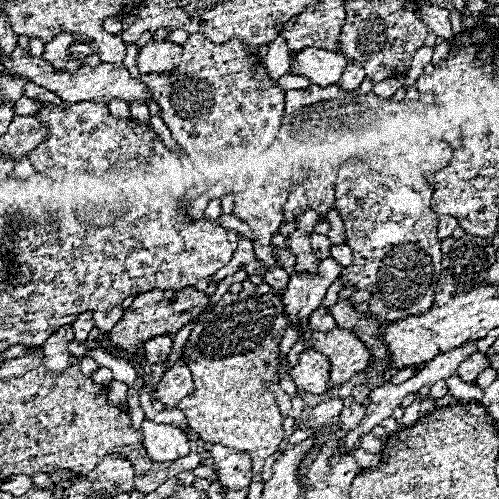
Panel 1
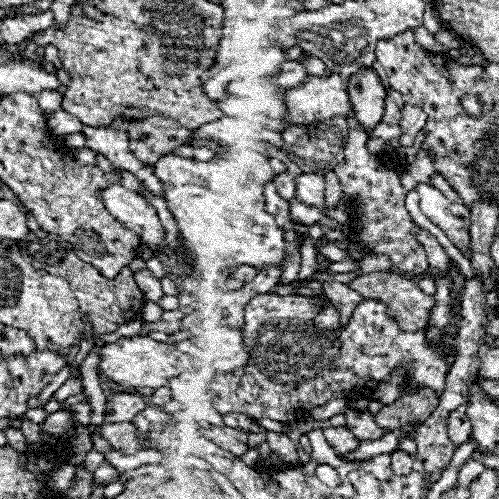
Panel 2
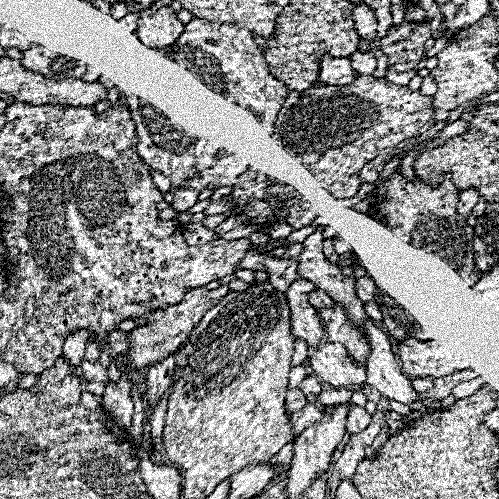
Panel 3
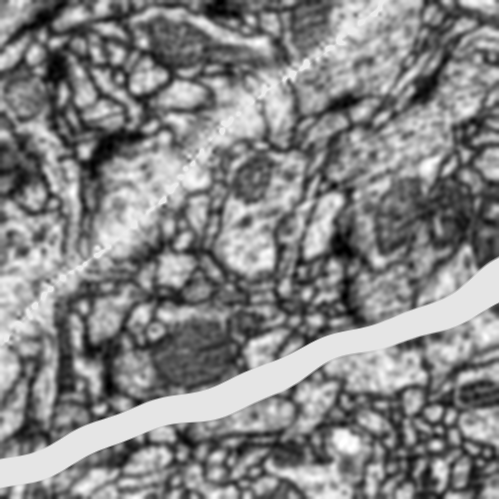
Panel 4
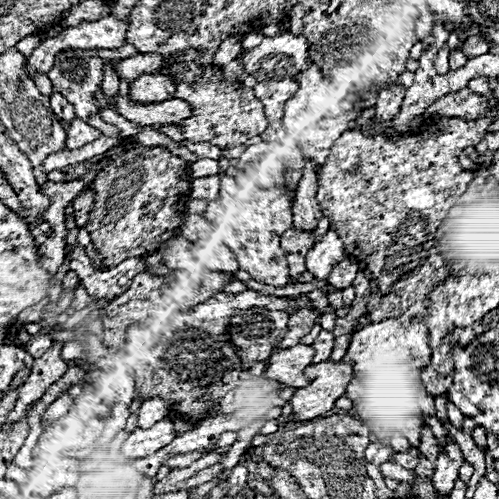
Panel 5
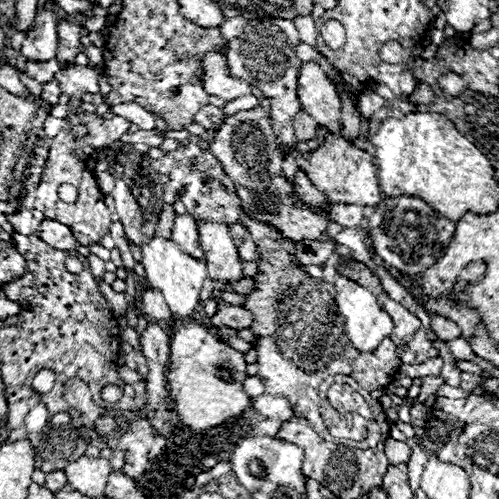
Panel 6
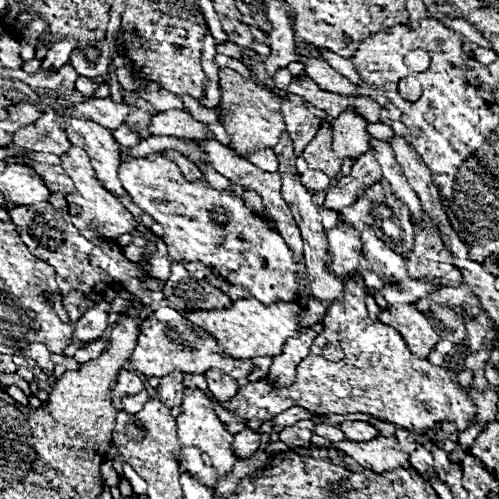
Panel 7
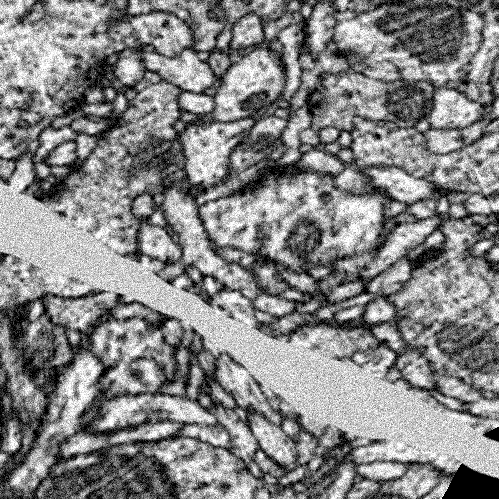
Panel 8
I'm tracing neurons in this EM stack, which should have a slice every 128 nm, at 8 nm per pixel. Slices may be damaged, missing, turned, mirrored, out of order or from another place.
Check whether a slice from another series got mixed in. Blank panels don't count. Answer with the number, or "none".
6

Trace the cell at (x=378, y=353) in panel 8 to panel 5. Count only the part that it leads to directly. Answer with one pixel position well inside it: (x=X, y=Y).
(x=274, y=96)

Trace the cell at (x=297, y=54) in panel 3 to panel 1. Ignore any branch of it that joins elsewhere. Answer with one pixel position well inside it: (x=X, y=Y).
(x=318, y=26)

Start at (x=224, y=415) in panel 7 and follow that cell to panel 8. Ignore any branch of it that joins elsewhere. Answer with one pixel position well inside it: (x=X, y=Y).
(x=149, y=78)

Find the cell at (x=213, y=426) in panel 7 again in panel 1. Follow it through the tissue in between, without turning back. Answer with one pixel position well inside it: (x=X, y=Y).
(x=348, y=357)

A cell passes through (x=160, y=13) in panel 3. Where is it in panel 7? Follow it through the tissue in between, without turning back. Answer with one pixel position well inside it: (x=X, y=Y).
(x=352, y=142)

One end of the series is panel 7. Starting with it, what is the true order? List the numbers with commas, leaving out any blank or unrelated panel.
7, 8, 2, 4, 5, 1, 3

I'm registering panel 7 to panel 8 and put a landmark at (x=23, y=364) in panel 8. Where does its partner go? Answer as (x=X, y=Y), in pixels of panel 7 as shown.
(x=459, y=327)

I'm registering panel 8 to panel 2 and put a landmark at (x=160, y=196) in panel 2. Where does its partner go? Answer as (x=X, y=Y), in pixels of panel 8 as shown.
(x=359, y=203)

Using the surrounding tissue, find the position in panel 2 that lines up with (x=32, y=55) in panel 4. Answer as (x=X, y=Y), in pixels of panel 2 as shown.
(x=462, y=68)

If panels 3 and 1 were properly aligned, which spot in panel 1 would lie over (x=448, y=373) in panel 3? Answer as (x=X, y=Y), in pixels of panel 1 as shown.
(x=451, y=350)

